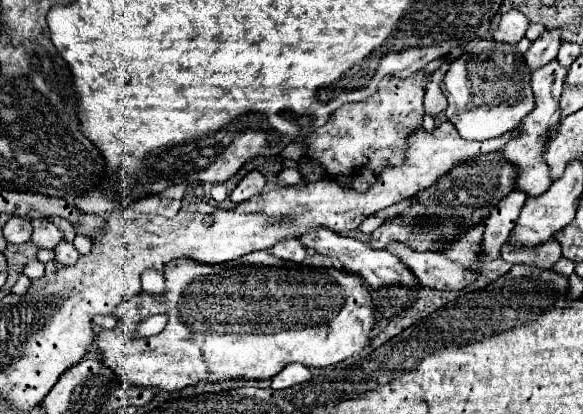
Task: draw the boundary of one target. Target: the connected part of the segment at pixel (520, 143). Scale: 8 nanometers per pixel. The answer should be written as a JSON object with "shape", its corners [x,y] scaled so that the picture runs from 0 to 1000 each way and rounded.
{"shape":[[[945,145],[935,164],[921,164],[911,184],[911,213],[918,222],[918,266],[890,300],[894,329],[883,329],[880,338],[870,343],[863,372],[870,386],[877,386],[887,401],[890,430],[887,430],[887,454],[904,464],[907,473],[925,473],[935,464],[945,444],[942,435],[942,406],[931,391],[931,367],[935,367],[935,338],[942,338],[942,314],[949,300],[962,290],[962,261],[959,261],[959,237],[966,222],[966,198],[973,184],[973,164],[966,164],[955,145]]]}

